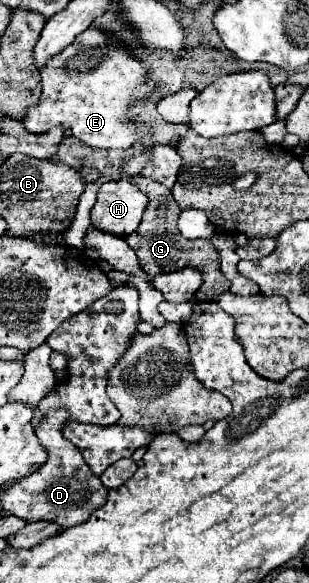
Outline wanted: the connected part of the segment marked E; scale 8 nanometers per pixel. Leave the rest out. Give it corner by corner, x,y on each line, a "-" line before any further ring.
89,27
81,35
77,35
75,41
57,55
57,65
45,65
41,69
41,77
43,77
43,93
39,105
29,107
21,119
29,133
47,133
49,129
61,125
63,129
69,129
73,137
77,137
79,141
83,141
93,149
129,149
135,141
141,141
145,133
153,131
149,125
131,121
131,111
135,99
149,95
155,89
155,85
149,85
141,61
131,57
129,49
123,49
119,41
111,39
107,33
95,27

